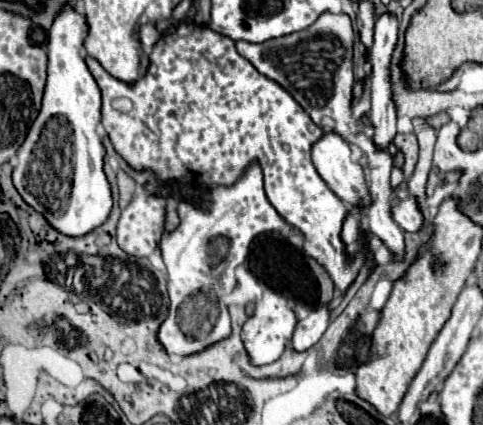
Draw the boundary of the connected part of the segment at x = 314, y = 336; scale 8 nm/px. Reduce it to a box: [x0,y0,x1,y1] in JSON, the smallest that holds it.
[291,305,329,351]

